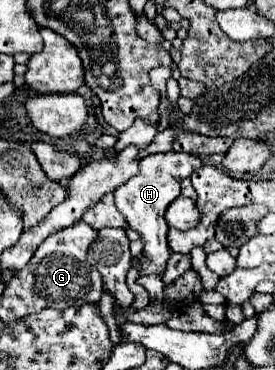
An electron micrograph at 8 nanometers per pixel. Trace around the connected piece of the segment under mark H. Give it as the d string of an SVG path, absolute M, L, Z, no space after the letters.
M164 152L164 154L150 154L144 160L140 160L140 172L124 182L120 188L116 188L116 204L118 210L126 216L128 226L140 234L140 240L144 242L144 256L142 256L142 268L140 276L150 274L164 274L166 264L170 260L170 248L168 248L168 224L164 220L166 208L172 204L174 198L180 196L180 182L192 174L192 170L200 168L202 162L192 154L178 154L178 152Z

